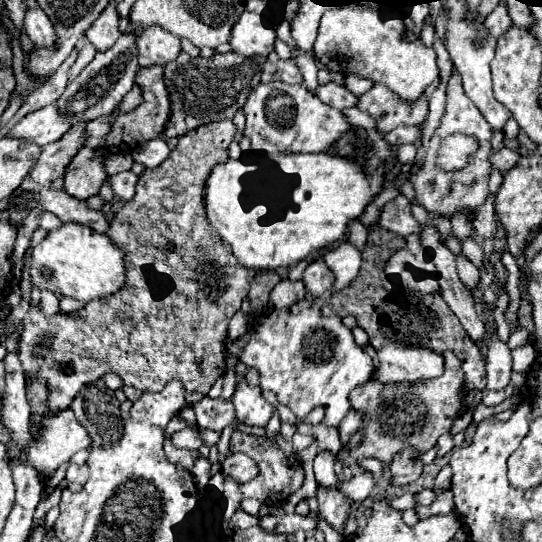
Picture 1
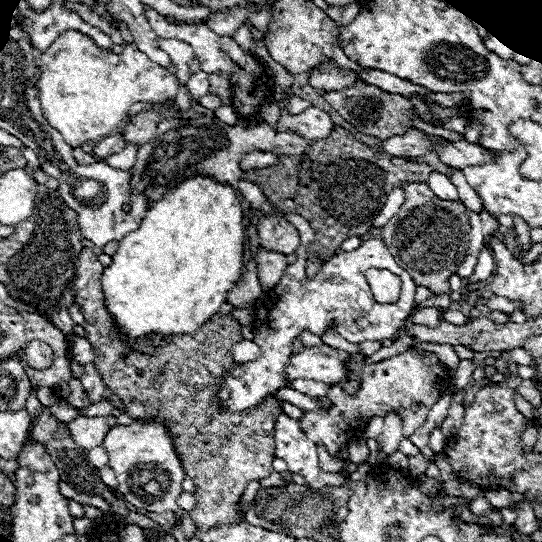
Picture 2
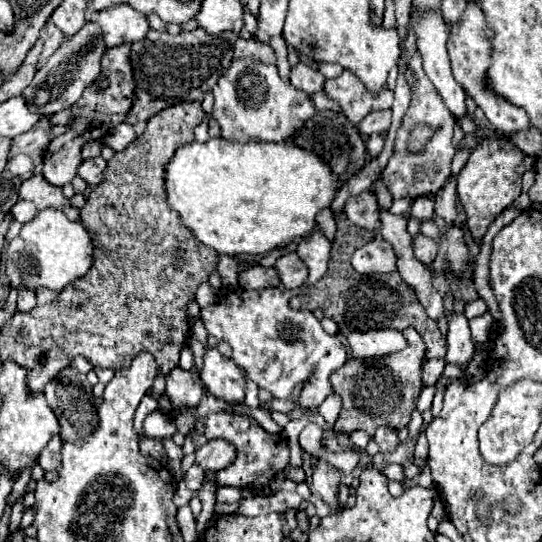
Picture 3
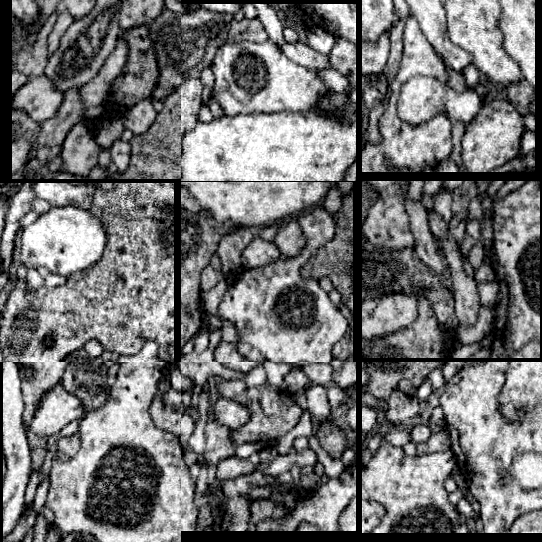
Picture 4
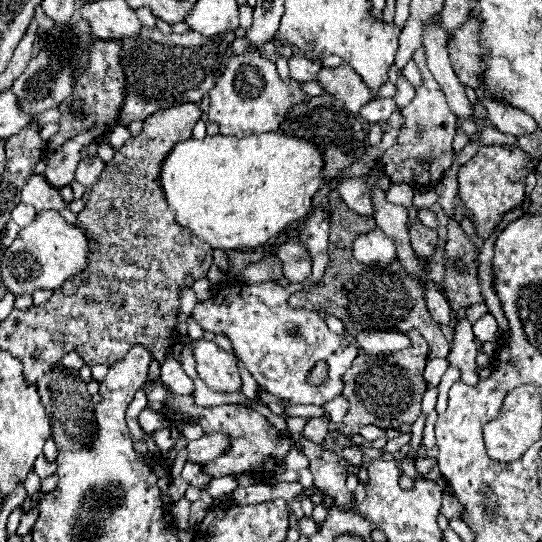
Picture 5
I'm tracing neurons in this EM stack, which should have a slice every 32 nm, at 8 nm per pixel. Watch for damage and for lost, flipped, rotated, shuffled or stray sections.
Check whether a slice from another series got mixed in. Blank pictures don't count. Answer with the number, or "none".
none

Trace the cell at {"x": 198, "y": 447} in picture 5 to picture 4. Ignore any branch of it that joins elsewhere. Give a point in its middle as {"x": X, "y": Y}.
{"x": 228, "y": 413}

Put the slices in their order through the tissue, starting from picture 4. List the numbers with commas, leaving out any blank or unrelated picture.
4, 1, 3, 5, 2

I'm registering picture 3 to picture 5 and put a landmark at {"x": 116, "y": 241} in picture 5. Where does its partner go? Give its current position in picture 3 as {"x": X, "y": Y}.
{"x": 116, "y": 240}

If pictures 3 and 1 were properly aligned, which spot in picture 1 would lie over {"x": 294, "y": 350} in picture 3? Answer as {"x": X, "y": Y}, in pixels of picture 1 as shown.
{"x": 321, "y": 366}

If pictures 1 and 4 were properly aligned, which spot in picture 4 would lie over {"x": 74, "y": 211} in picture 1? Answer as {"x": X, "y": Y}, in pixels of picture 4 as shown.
{"x": 58, "y": 192}

